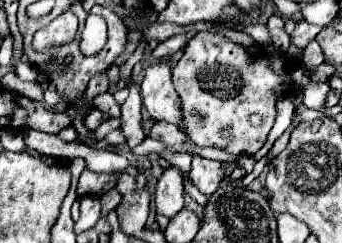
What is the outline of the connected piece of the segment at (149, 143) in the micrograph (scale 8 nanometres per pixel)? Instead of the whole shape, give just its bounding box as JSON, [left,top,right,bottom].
[133,137,173,155]

